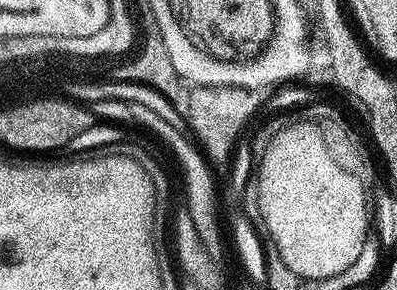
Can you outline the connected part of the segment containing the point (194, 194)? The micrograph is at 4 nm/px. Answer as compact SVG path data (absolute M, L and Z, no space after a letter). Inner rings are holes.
M103 97L103 100L92 102L91 108L94 116L103 118L104 120L126 125L141 125L149 129L153 134L157 135L174 153L176 159L182 166L183 185L185 187L184 208L187 209L189 217L195 226L200 229L213 227L217 223L217 191L215 189L215 181L211 173L212 168L204 154L196 147L196 144L182 131L174 128L155 114L155 111L147 109L146 106L140 103L129 102L122 99ZM103 116L103 117L101 117ZM211 170L211 171L210 171Z

